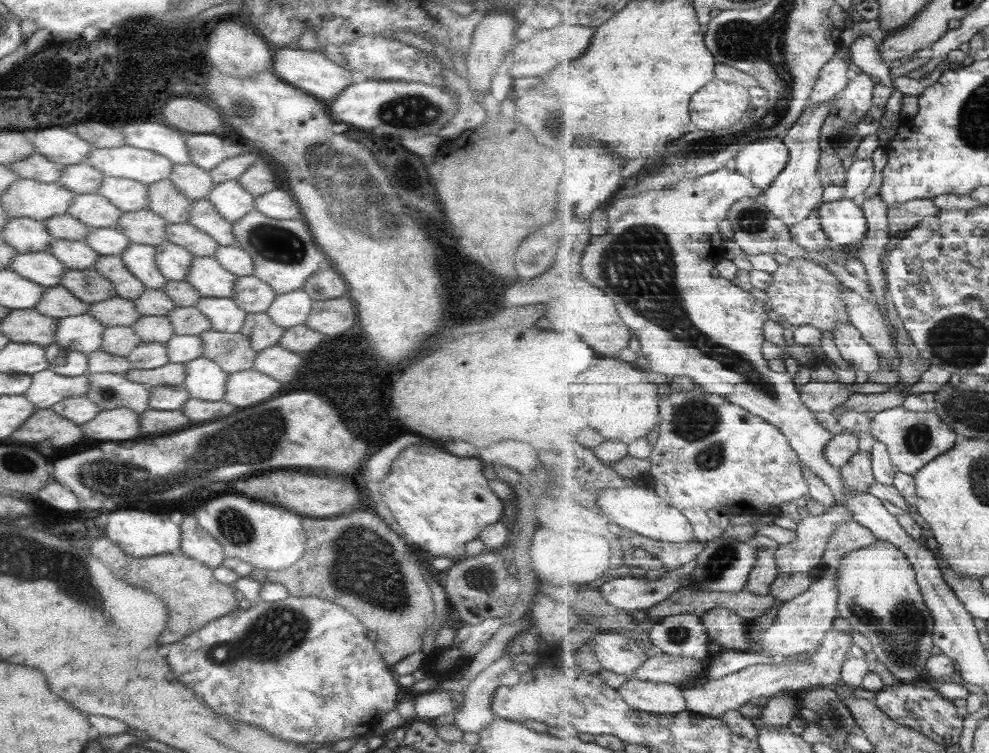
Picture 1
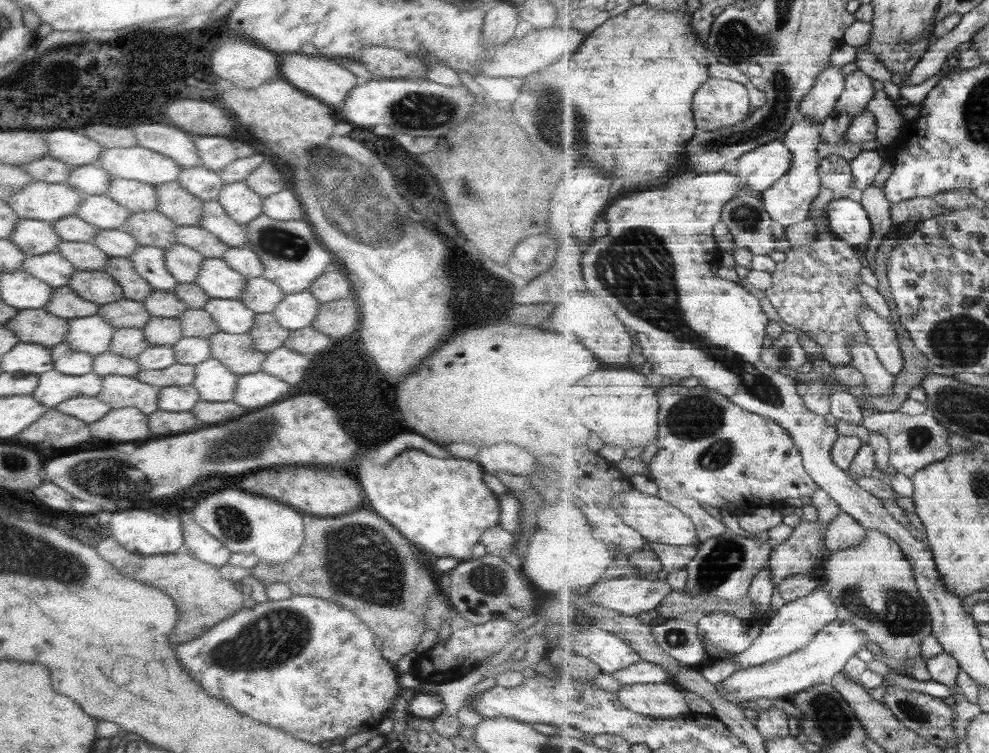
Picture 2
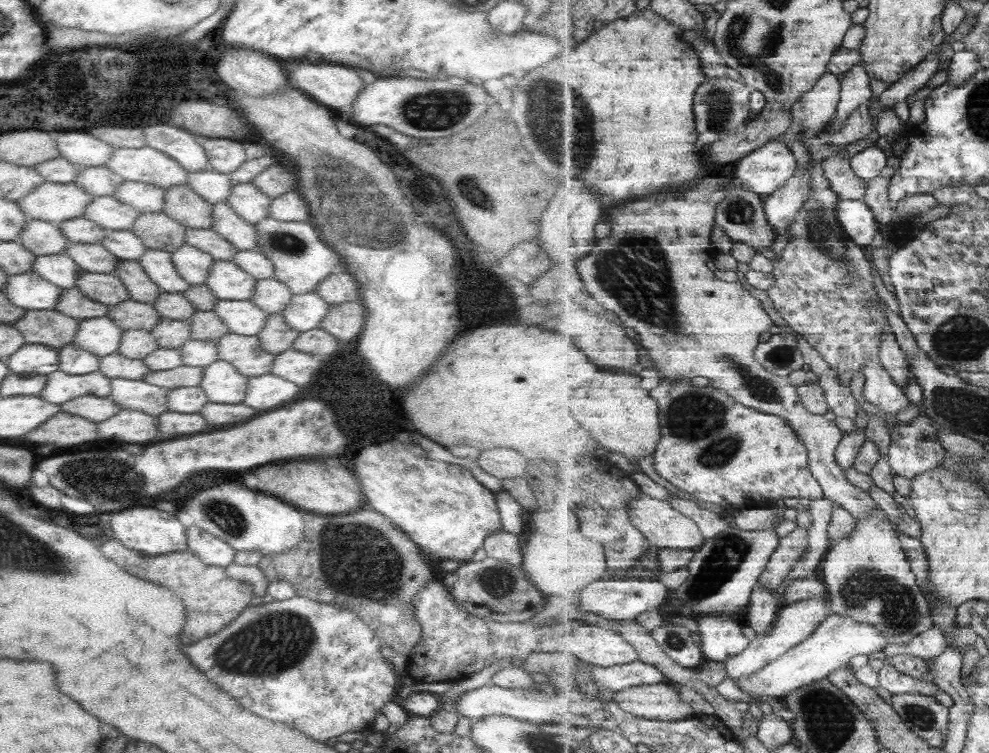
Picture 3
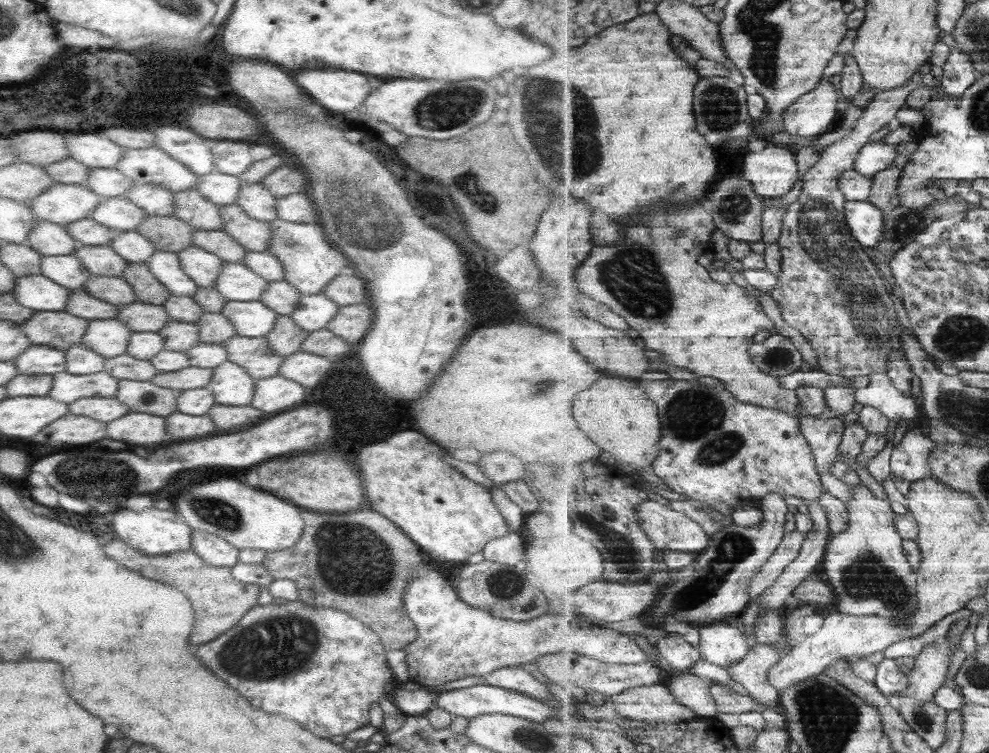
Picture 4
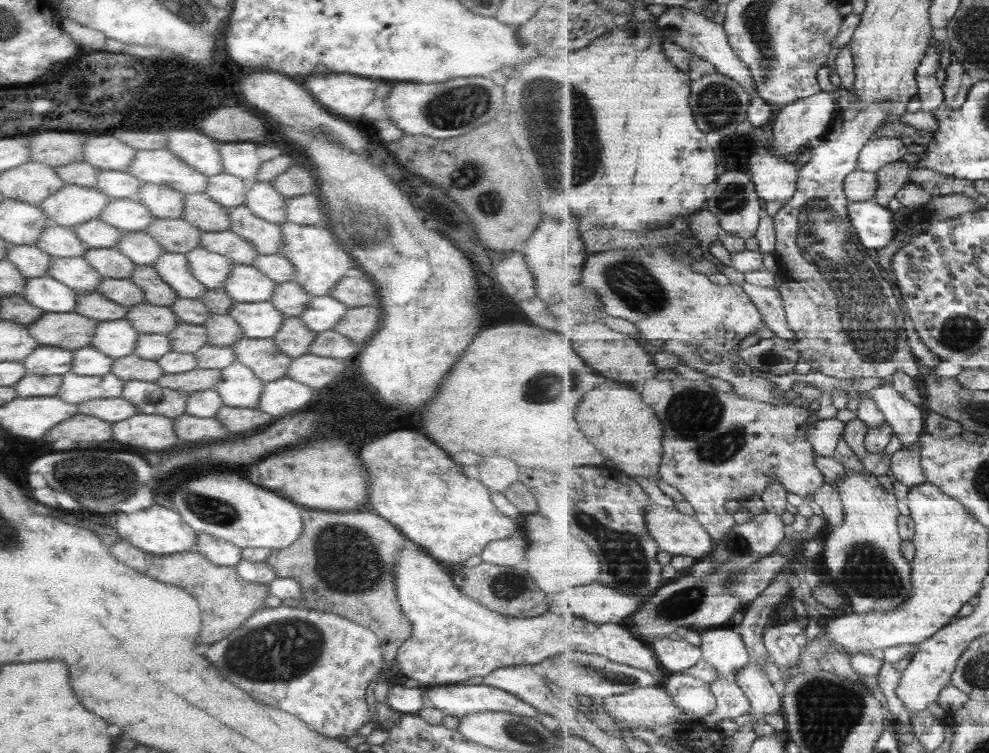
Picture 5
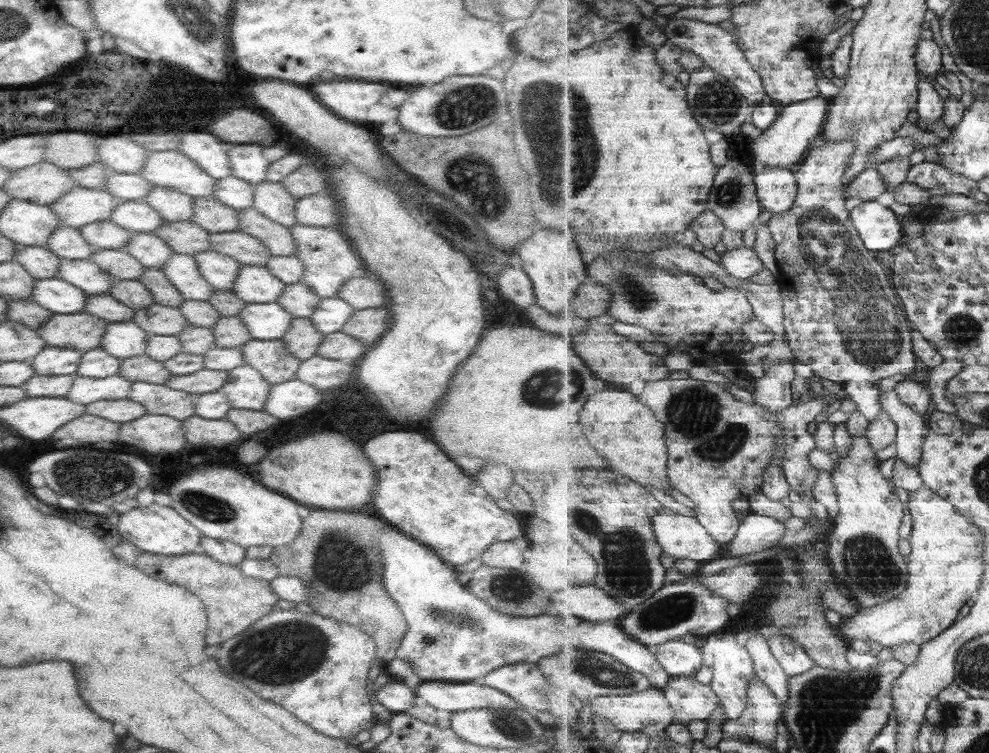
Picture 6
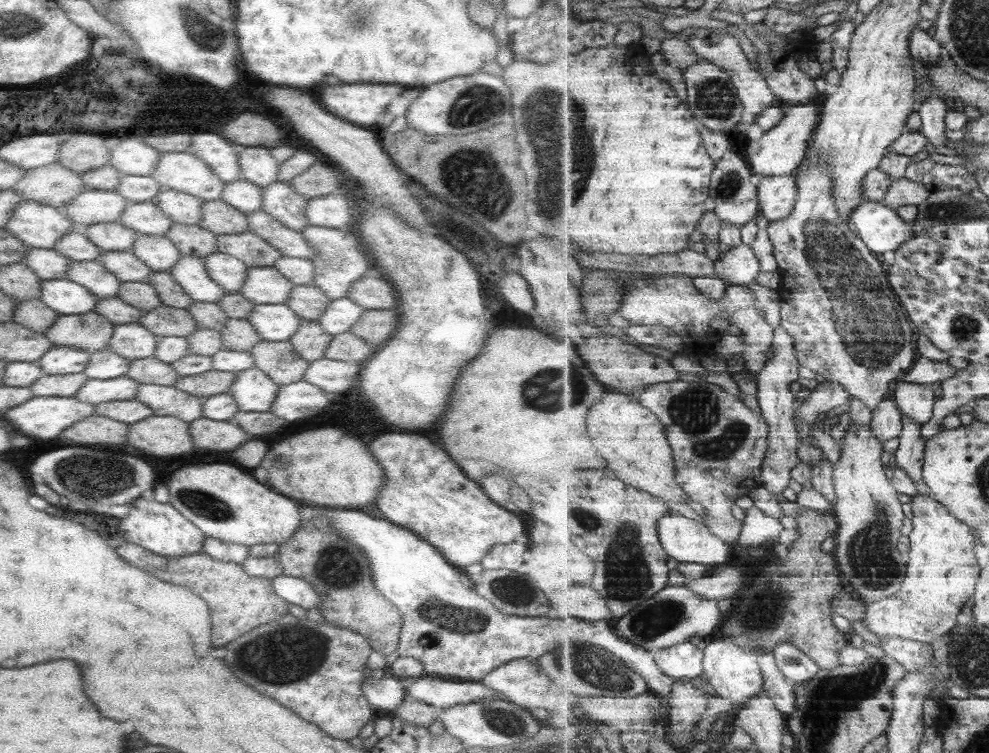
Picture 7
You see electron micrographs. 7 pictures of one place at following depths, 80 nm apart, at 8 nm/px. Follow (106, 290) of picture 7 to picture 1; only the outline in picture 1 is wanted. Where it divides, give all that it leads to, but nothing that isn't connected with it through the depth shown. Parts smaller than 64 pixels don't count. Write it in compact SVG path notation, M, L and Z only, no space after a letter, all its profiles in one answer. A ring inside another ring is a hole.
M46 251L17 253L9 261L8 269L41 288L57 286L59 277L66 271L66 268Z

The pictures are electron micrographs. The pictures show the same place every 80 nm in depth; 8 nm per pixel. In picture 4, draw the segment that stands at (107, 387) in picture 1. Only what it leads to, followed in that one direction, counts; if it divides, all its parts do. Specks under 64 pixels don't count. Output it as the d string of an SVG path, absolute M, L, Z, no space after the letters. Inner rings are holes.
M116 380L114 399L128 412L142 412L151 416L167 416L175 412L175 399L180 391L172 391L149 381Z

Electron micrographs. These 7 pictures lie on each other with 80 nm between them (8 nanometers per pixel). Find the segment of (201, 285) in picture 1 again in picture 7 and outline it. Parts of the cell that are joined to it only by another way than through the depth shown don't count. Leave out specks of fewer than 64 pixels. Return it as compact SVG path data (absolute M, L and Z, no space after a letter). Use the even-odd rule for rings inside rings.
M248 267L241 283L240 296L251 304L283 304L293 285L271 267Z

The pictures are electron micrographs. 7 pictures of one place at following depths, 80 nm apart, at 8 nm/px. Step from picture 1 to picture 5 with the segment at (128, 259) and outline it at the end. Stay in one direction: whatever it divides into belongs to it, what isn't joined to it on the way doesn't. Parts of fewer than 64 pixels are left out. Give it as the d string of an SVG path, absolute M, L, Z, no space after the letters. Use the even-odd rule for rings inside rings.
M163 251L152 267L161 281L165 282L178 298L197 300L205 292L205 287L191 276L183 254Z

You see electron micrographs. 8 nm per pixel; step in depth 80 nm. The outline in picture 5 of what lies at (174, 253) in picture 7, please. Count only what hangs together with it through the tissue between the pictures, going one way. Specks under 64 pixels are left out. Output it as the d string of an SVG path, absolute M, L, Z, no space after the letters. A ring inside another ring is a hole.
M145 232L123 233L117 239L116 249L121 255L129 258L133 265L150 266L163 254L163 249L157 245Z

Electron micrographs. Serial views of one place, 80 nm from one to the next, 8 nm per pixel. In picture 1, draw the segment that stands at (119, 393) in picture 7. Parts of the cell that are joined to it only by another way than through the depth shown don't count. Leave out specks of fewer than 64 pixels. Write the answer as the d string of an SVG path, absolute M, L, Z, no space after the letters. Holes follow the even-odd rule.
M41 370L30 375L30 383L22 395L35 409L48 409L65 397L84 396L87 390L86 374L66 377L51 370Z

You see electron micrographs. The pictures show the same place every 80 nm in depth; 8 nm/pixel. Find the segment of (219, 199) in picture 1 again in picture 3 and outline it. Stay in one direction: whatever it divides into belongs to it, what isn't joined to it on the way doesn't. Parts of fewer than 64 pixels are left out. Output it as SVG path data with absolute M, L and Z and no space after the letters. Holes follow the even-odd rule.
M249 182L234 184L224 202L243 223L255 225L259 220L269 217L270 200Z

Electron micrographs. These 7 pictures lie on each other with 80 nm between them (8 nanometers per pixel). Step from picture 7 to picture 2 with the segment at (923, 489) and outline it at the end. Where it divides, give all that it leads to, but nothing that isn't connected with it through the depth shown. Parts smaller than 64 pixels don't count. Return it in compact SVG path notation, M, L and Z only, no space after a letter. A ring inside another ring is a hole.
M853 343L851 345L853 367L860 371L873 396L890 395L896 376L891 374L879 360L876 351L867 343Z

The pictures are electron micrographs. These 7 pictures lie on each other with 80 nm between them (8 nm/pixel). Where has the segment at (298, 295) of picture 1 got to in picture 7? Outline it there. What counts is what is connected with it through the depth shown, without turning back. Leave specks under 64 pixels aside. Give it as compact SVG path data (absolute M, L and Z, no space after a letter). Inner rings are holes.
M337 298L327 303L321 315L316 320L323 332L328 336L335 336L347 332L352 324L359 318L363 312L357 304L347 298Z

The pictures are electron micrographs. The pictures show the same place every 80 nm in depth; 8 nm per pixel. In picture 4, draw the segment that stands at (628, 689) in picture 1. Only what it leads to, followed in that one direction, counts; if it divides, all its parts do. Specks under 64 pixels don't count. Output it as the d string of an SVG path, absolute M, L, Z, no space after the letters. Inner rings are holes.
M638 686L611 698L615 712L632 723L675 724L689 722L698 715L679 704L669 686Z

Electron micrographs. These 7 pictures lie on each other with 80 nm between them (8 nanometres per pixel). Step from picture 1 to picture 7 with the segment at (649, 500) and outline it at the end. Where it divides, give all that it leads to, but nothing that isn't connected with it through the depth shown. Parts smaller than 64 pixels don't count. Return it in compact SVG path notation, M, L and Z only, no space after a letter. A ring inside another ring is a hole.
M669 514L662 516L658 524L658 535L667 554L680 562L696 562L697 564L709 565L711 568L724 566L736 553L734 545L715 536L711 529L687 516Z

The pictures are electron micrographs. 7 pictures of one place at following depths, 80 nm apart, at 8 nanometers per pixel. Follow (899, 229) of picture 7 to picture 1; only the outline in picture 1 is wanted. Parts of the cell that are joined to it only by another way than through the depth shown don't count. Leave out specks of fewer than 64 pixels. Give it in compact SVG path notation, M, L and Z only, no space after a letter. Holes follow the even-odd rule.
M839 198L818 208L822 231L833 244L854 250L862 247L870 231L866 214L851 199Z

